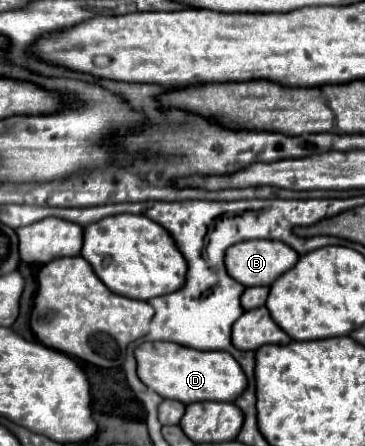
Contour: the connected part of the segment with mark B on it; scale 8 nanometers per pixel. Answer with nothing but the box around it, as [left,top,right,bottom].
[226,240,298,286]

